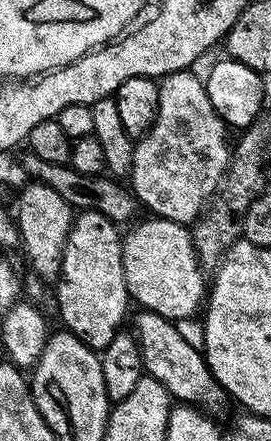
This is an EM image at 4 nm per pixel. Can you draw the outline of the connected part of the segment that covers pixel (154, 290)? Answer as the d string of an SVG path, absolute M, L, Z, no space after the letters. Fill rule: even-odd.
M152 216L151 221L143 221L136 229L126 230L123 242L123 270L125 271L125 287L127 296L139 307L153 311L162 317L168 317L170 321L180 321L186 317L195 317L200 312L205 301L205 294L209 285L203 282L204 266L199 264L199 256L195 254L195 248L191 242L190 228L181 223L173 223L164 217Z

